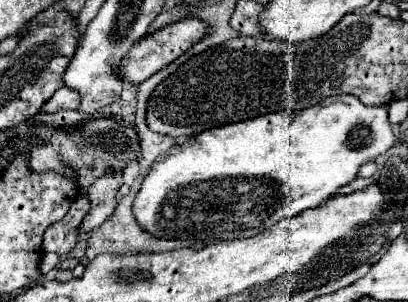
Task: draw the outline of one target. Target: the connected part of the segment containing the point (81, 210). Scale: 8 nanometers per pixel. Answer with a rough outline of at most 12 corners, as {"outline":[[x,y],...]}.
{"outline":[[78,197],[66,217],[44,233],[44,251],[66,255],[74,249],[76,229],[90,209]]}

